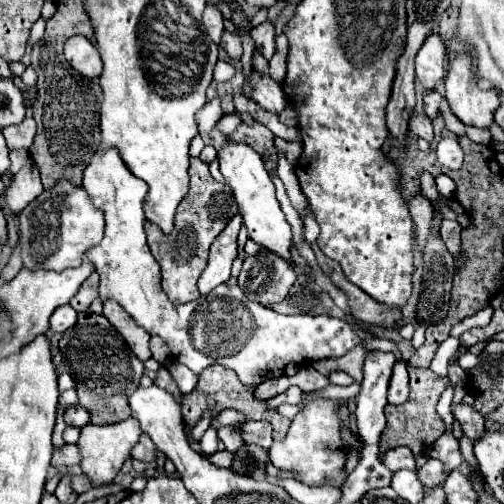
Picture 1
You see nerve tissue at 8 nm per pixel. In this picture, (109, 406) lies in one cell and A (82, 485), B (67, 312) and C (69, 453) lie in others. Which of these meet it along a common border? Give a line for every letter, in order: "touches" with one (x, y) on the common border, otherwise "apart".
A: apart
B: touches (74, 325)
C: apart

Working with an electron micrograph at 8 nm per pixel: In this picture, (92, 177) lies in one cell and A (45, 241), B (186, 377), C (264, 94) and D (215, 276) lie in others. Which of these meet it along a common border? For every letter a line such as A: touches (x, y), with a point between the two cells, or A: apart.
A: touches (103, 217)
B: touches (186, 366)
C: apart
D: touches (215, 287)

